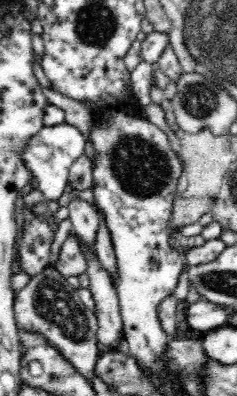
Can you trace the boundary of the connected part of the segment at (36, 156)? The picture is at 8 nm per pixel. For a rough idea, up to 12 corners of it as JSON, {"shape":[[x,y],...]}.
{"shape":[[67,122],[43,126],[23,147],[23,164],[45,198],[58,201],[71,165],[85,153]]}

